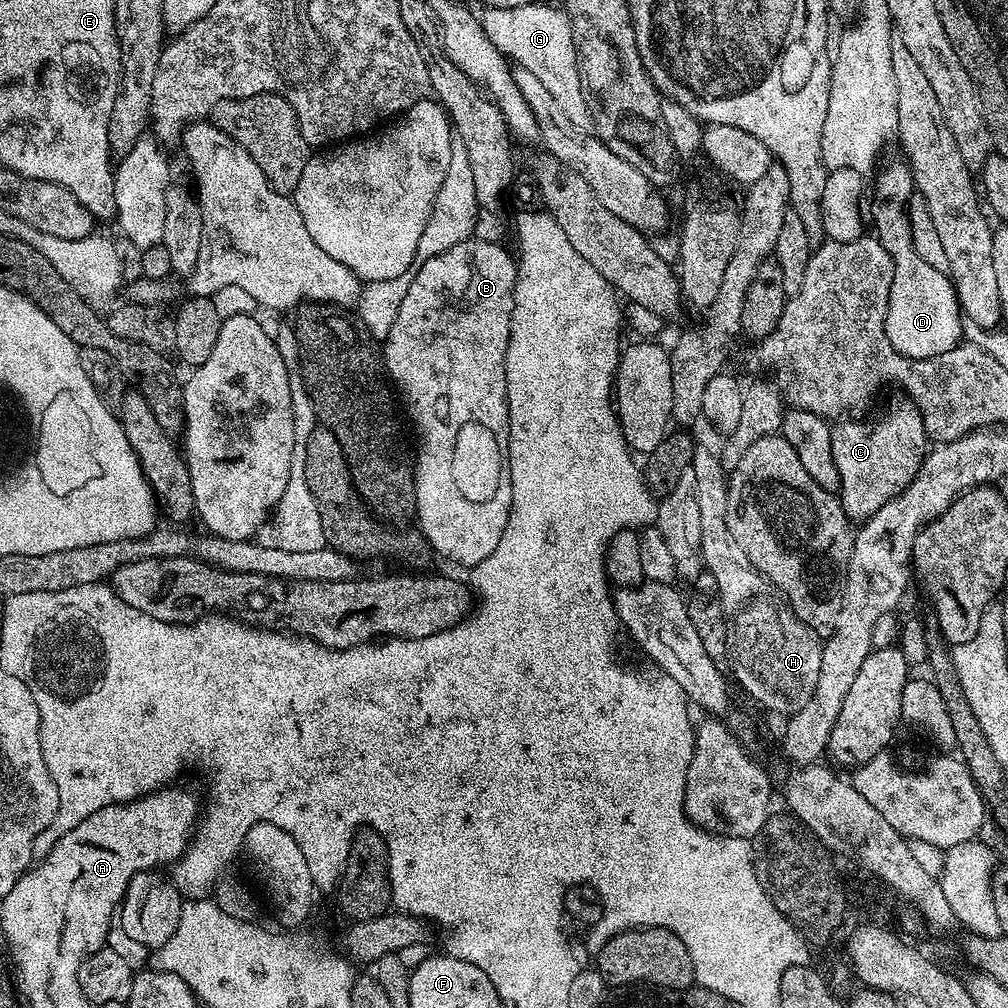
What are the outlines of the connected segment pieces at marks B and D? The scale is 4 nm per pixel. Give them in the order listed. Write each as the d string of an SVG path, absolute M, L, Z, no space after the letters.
M475 238L466 242L458 242L458 246L450 246L442 254L430 258L412 272L410 290L406 290L406 298L402 298L402 306L398 309L398 318L394 318L394 326L387 340L382 344L382 359L385 373L390 377L406 399L412 403L412 416L416 419L416 428L420 431L420 453L415 453L416 470L416 516L424 519L424 526L433 544L441 552L453 556L456 561L482 562L494 554L498 546L498 538L502 538L502 530L506 530L506 522L512 509L512 479L508 469L508 395L506 394L506 350L510 338L510 322L512 321L512 295L516 285L517 261L513 253L504 249L503 243L484 242Z
M902 158L890 160L882 168L879 169L881 172L874 188L872 220L874 235L882 248L891 255L894 266L890 301L887 302L886 336L892 348L904 357L925 360L952 350L961 343L964 315L951 277L924 262L914 249L908 214L908 202L915 193L912 169Z

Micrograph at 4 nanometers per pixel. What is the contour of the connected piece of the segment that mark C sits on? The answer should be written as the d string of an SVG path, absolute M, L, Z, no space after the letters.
M900 394L897 397L897 400L889 402L888 409L881 416L876 416L873 420L844 418L831 425L830 448L834 464L838 466L838 478L840 479L838 495L849 521L863 522L869 516L873 516L882 506L886 506L886 502L902 495L918 474L924 457L930 451L930 437L922 422L922 414L907 396Z

